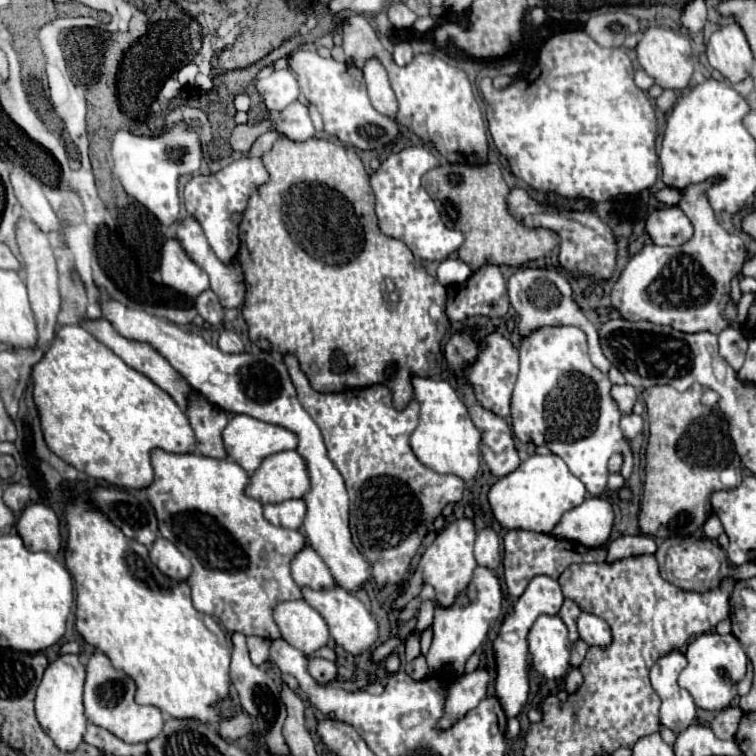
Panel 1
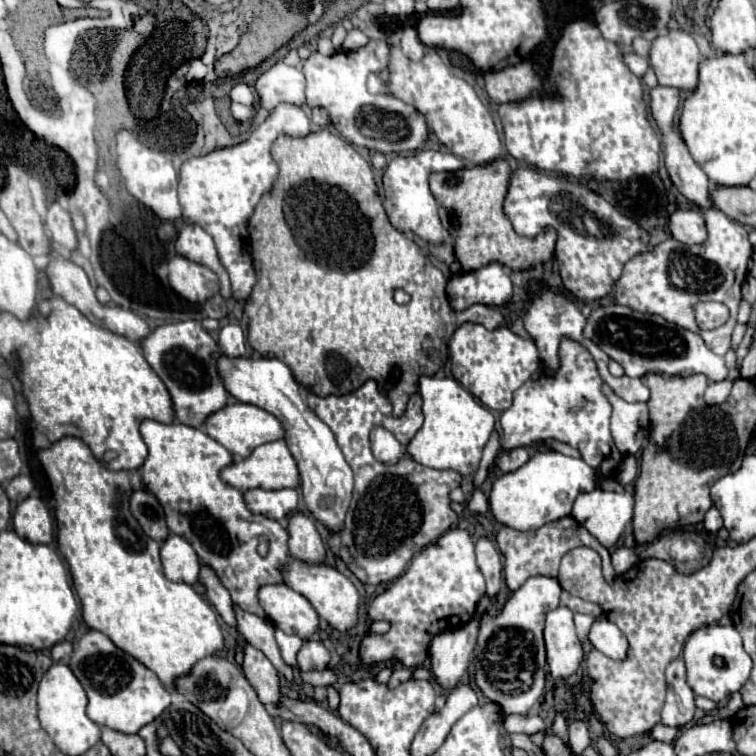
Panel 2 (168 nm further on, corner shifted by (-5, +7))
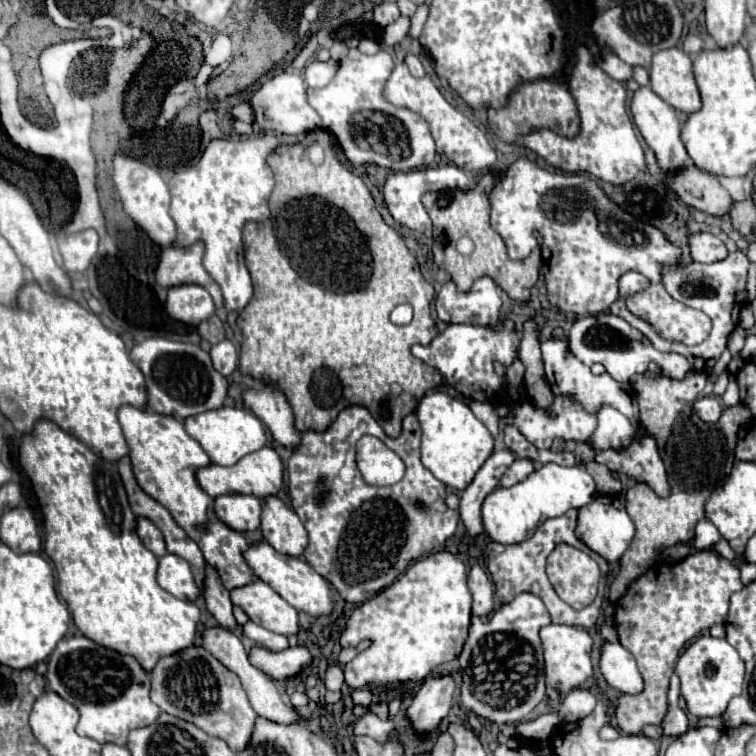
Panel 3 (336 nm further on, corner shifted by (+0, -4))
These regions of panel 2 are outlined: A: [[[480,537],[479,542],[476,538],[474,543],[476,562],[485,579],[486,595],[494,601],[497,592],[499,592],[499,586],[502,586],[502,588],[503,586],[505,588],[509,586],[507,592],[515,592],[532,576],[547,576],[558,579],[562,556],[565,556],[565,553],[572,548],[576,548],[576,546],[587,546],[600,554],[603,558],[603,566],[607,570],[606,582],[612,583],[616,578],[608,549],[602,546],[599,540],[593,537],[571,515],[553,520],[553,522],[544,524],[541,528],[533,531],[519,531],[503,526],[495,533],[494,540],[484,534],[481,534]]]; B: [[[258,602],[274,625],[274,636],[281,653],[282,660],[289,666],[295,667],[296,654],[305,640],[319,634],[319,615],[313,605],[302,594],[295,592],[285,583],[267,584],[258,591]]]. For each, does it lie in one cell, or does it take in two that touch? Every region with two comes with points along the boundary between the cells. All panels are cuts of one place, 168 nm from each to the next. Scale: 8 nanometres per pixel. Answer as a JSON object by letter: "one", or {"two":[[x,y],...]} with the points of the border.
{"A":{"two":[[494,539],[495,546],[502,557],[501,572],[504,585]]},"B":{"two":[[274,627],[279,627],[285,632],[297,635],[303,641]]}}

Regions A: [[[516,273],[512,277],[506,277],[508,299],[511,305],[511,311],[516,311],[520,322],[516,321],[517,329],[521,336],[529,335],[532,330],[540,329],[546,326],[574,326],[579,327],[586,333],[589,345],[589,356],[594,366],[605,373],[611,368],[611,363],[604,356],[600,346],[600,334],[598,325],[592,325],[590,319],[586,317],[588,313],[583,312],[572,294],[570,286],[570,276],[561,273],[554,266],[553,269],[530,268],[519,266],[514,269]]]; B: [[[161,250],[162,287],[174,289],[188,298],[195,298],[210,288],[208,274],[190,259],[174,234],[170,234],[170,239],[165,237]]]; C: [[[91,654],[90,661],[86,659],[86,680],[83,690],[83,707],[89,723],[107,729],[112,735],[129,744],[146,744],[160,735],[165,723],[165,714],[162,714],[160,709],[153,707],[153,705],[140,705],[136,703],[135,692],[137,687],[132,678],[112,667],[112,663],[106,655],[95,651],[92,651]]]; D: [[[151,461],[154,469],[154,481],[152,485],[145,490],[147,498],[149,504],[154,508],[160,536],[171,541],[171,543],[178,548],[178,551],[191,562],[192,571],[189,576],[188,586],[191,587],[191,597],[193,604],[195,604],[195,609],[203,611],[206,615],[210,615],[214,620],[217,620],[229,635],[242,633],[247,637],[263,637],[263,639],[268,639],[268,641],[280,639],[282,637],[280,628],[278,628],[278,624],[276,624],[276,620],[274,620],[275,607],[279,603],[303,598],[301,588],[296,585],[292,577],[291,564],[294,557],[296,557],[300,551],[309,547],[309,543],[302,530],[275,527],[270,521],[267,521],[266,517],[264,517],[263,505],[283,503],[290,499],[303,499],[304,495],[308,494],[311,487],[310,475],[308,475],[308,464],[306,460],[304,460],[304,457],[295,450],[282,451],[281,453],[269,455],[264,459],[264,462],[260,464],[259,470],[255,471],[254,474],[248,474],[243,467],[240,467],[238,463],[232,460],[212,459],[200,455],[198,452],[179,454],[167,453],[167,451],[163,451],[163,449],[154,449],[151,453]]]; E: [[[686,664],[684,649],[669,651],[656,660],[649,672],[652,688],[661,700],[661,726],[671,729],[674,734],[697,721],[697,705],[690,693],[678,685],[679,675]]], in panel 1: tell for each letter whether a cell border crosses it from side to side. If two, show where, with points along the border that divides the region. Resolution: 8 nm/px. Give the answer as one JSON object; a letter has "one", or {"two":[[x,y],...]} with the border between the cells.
{"A":"one","B":"one","C":"one","D":{"two":[[251,474],[246,493],[255,498],[262,506]]},"E":"one"}

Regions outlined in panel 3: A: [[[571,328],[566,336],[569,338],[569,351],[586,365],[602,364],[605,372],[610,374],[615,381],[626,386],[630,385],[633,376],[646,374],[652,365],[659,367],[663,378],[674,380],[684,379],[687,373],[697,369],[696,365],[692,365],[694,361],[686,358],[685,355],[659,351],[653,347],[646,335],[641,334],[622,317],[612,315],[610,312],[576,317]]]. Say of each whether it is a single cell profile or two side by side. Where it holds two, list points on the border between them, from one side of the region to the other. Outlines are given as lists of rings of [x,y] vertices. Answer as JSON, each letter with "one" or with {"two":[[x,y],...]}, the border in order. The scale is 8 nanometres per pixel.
{"A":"one"}

